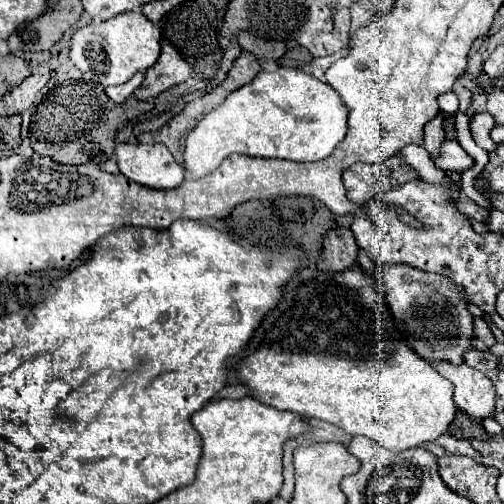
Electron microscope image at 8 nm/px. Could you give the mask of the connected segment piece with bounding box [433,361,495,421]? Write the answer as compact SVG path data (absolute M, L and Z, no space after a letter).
M449 361L433 363L435 371L455 385L455 405L473 419L495 415L495 389L489 377L469 365L451 365Z

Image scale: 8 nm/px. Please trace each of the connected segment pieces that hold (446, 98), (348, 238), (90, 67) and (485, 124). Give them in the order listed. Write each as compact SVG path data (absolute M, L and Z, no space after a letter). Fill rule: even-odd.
M443 93L439 97L439 105L444 112L456 112L459 109L459 99L455 93Z
M347 227L333 229L323 245L323 259L319 261L321 271L335 271L343 273L357 265L357 243L353 233Z
M139 11L117 15L109 21L91 23L71 37L71 61L83 71L91 73L91 79L109 87L129 81L137 71L145 73L155 65L161 51L161 29L143 17Z
M479 112L469 123L470 132L476 144L487 152L494 151L498 144L490 138L490 129L495 125L493 117L488 112Z

